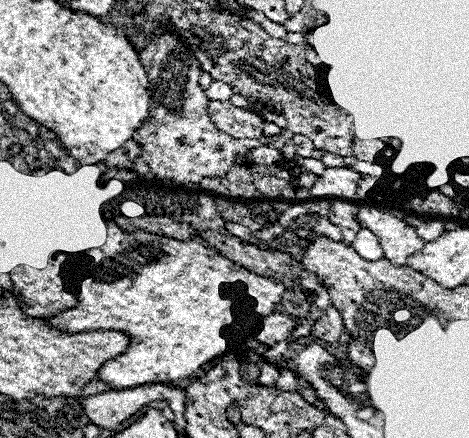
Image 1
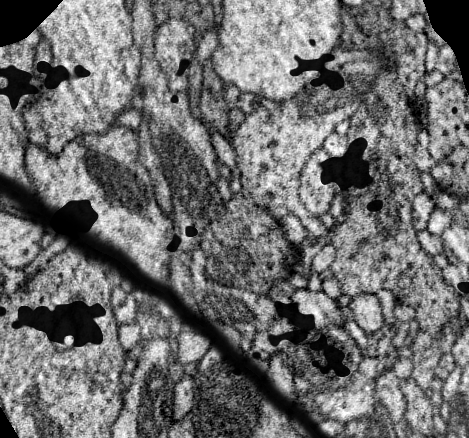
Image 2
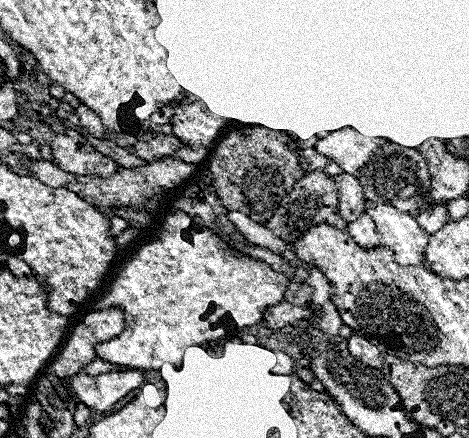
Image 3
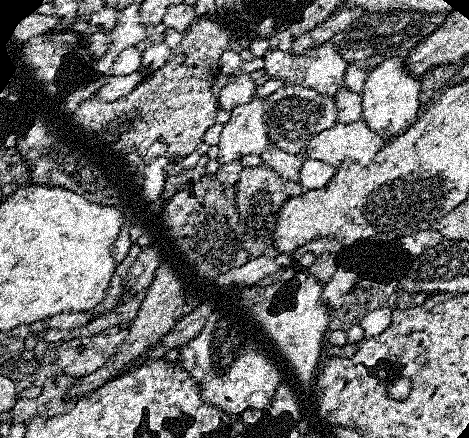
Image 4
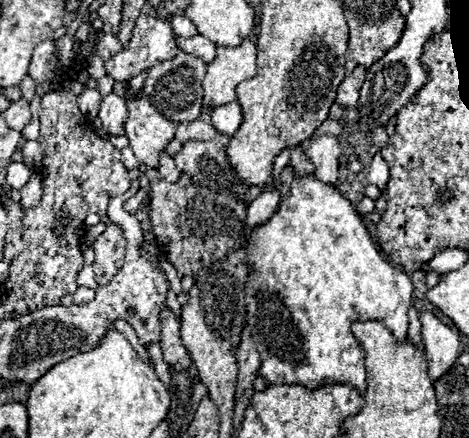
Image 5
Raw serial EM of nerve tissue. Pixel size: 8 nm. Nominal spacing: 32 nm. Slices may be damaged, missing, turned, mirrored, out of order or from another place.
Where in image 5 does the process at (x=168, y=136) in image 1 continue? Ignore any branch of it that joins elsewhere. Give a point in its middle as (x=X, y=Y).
(x=24, y=348)

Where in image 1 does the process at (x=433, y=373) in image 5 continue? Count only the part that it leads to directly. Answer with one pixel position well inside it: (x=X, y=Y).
(x=106, y=411)

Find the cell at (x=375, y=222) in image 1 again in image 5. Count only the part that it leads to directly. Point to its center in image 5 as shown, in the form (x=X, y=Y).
(x=235, y=64)

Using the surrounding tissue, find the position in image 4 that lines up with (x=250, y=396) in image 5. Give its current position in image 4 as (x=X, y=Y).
(x=157, y=357)

